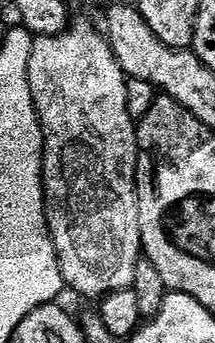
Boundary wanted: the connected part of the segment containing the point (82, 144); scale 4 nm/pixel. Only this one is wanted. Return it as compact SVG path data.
M74 23L57 36L37 36L33 41L31 50L31 66L29 67L29 81L31 94L37 107L37 116L41 119L41 132L45 135L45 150L41 158L41 170L45 181L45 221L49 232L53 235L53 245L59 258L61 273L66 285L74 288L81 296L97 296L104 298L112 292L124 288L133 288L135 282L136 266L143 259L141 246L141 231L139 230L139 198L137 197L137 124L133 115L127 110L127 86L129 80L113 47L104 31L92 28L89 24Z

